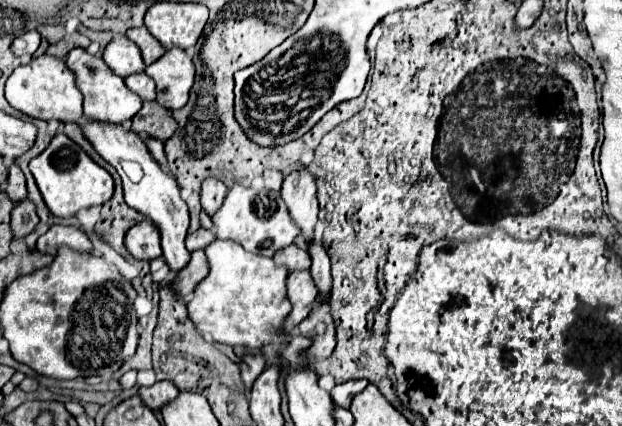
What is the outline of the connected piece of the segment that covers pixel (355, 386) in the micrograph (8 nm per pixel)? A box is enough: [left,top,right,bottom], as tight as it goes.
[331,380,369,408]

